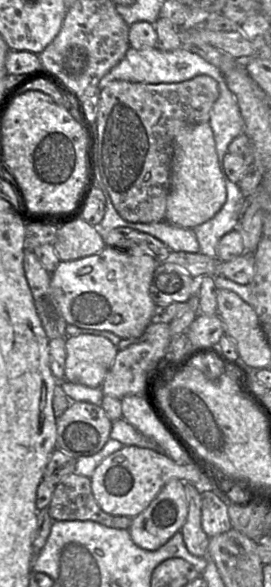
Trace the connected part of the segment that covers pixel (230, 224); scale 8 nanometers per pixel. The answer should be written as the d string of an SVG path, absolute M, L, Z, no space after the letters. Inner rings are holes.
M220 166L220 169L228 184L226 185L227 200L213 218L194 228L200 253L209 257L216 257L216 247L220 239L238 228L244 207L246 207L246 198L239 186L229 180L224 166Z

